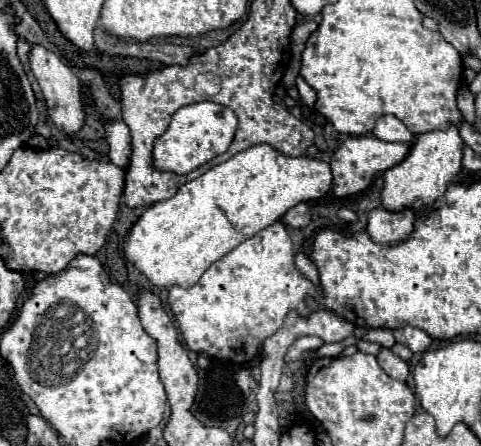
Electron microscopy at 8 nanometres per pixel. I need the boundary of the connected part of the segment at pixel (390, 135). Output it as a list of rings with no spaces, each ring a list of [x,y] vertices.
[[[382,116],[374,126],[374,136],[386,142],[412,142],[414,134],[396,118],[396,116]]]

